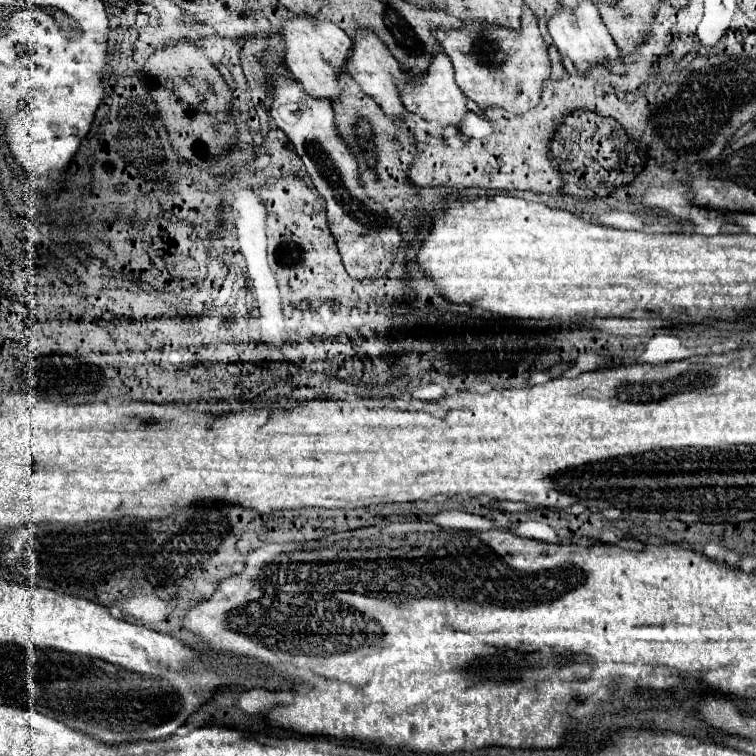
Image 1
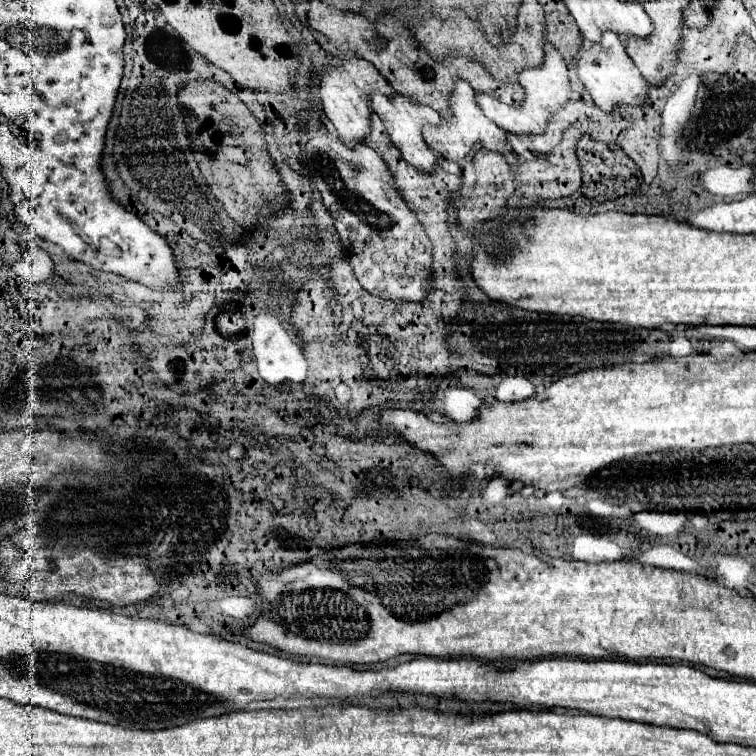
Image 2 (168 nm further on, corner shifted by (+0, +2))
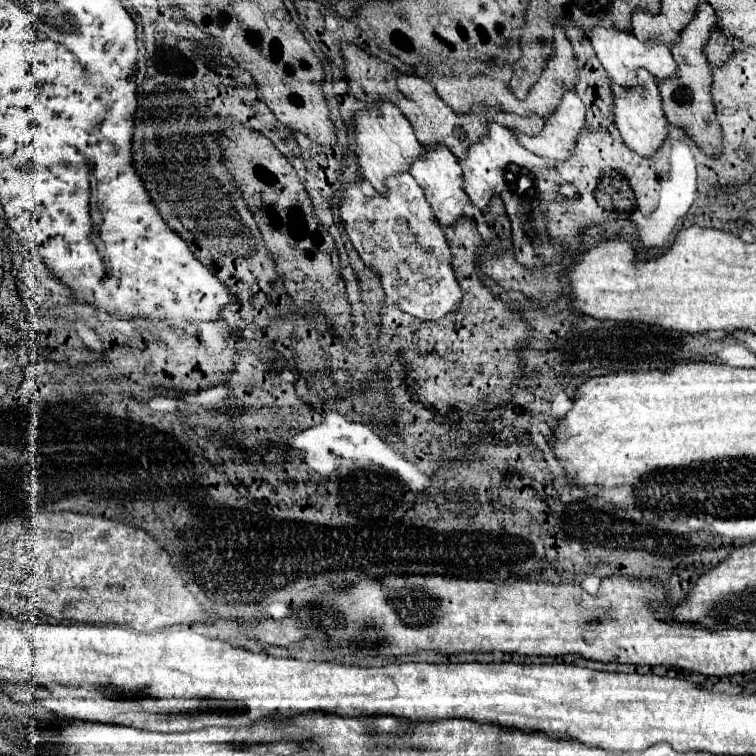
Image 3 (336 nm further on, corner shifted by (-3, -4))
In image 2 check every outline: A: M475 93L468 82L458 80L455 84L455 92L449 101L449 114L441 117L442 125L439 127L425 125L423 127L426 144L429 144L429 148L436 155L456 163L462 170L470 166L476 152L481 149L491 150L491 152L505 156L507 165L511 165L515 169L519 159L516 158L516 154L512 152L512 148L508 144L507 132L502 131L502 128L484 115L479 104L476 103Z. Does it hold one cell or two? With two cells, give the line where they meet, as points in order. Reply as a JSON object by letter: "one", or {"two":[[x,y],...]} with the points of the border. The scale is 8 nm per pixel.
{"A":"one"}

